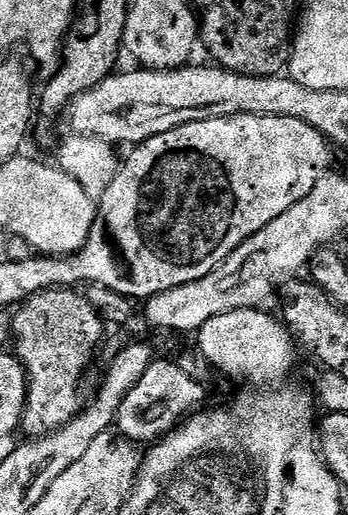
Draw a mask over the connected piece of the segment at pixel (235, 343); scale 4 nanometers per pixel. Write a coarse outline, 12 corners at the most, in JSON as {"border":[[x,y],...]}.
{"border":[[262,308],[220,314],[197,333],[211,369],[278,384],[291,333]]}

